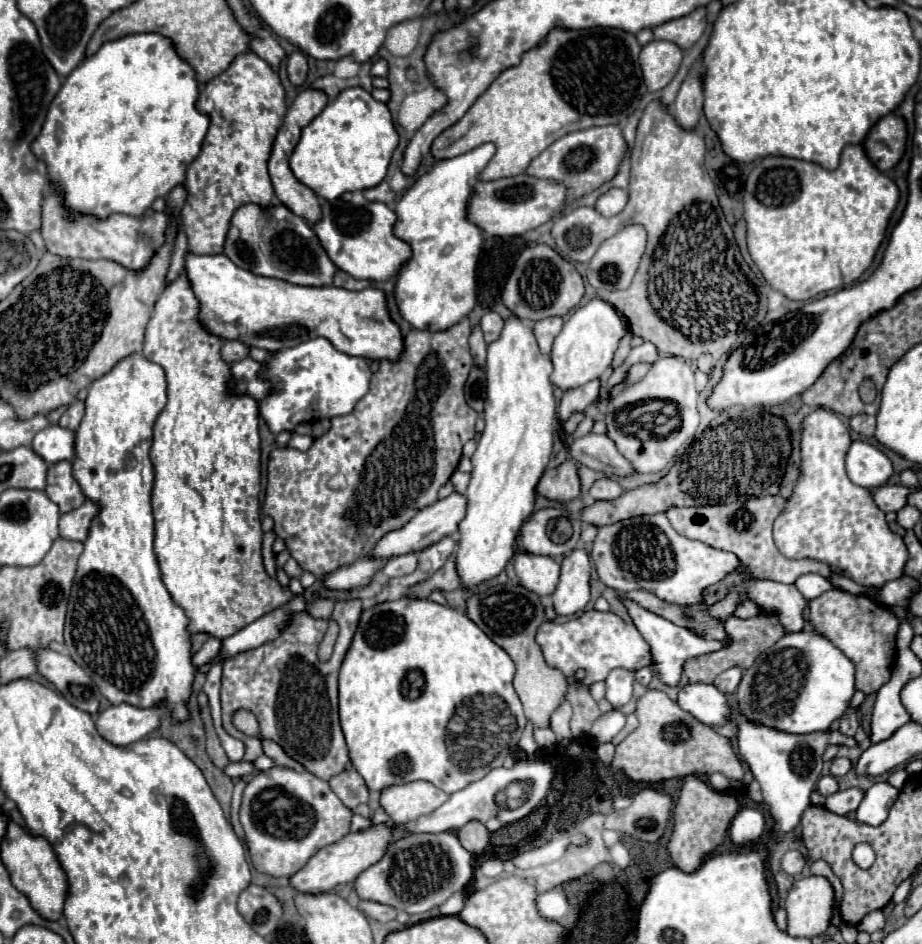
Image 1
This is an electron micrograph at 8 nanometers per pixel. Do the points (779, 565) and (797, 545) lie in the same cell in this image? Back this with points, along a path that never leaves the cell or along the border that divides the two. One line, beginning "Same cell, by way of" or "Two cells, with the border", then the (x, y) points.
Two cells, with the border (786, 508), (775, 520), (773, 526), (773, 538), (777, 548), (787, 558), (801, 559), (811, 557), (822, 560), (831, 567)

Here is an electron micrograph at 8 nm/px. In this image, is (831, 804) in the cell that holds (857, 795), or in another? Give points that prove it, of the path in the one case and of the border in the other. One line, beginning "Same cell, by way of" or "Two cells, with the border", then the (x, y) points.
Same cell, by way of (853, 792)

